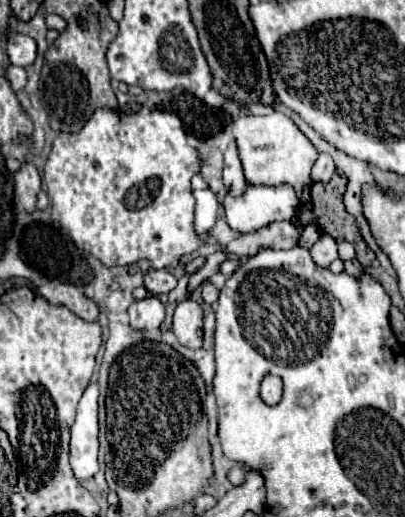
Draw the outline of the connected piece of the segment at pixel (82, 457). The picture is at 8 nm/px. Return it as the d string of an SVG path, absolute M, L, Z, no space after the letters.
M90 383L78 403L76 421L72 425L72 441L70 441L70 465L74 475L80 481L92 479L98 473L98 387Z

